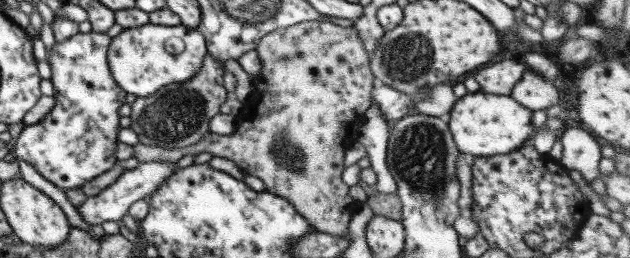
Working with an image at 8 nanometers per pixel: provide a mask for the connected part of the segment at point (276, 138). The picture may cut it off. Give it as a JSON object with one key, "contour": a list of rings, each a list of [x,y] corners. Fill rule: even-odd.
{"contour":[[[310,20],[310,22],[300,22],[300,24],[293,24],[292,26],[278,28],[269,32],[260,38],[256,52],[258,52],[258,57],[262,65],[261,72],[258,76],[254,76],[254,80],[252,80],[252,83],[254,83],[253,93],[243,102],[240,114],[237,116],[236,130],[232,134],[218,135],[209,131],[196,145],[179,149],[178,151],[165,150],[159,147],[150,147],[137,143],[133,147],[133,158],[136,158],[140,163],[159,162],[160,160],[164,160],[165,162],[178,162],[184,156],[194,153],[197,155],[200,153],[212,153],[213,157],[226,158],[227,160],[233,161],[239,168],[244,169],[247,175],[258,178],[266,186],[267,192],[275,196],[280,196],[290,203],[291,206],[294,206],[296,212],[298,212],[300,216],[304,216],[307,220],[307,224],[310,224],[314,230],[332,236],[344,236],[346,232],[349,232],[350,219],[352,219],[352,215],[358,210],[360,204],[350,198],[348,195],[349,187],[342,181],[342,171],[345,169],[343,163],[345,162],[347,149],[357,141],[360,126],[364,122],[365,113],[372,103],[371,94],[375,84],[374,76],[370,70],[368,52],[366,52],[366,47],[364,47],[364,43],[362,43],[362,39],[360,39],[360,33],[358,33],[354,26],[342,27],[326,20]]]}

